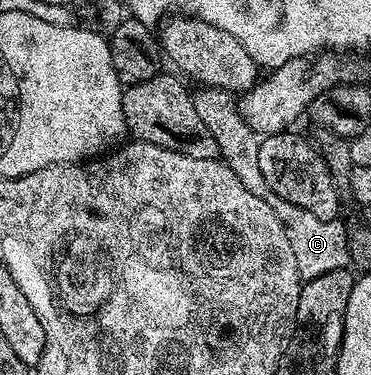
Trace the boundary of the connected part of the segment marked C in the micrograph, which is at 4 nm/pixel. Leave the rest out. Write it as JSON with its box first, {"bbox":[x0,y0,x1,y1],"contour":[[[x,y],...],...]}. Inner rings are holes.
{"bbox":[192,86,350,281],"contour":[[[202,86],[197,90],[198,92],[192,93],[195,110],[199,118],[203,118],[207,130],[215,134],[215,142],[221,151],[220,159],[232,170],[235,178],[239,178],[239,182],[243,182],[243,186],[251,190],[251,194],[263,198],[263,202],[267,202],[267,206],[275,210],[279,222],[285,227],[287,242],[291,242],[291,250],[295,250],[295,262],[299,266],[302,281],[319,278],[319,274],[328,274],[331,270],[346,267],[350,263],[346,225],[341,225],[340,219],[315,218],[315,214],[307,214],[307,210],[287,202],[287,198],[279,198],[279,194],[275,194],[275,190],[271,190],[271,186],[263,182],[263,174],[259,174],[261,137],[255,130],[251,130],[251,126],[245,121],[234,93]]]}

